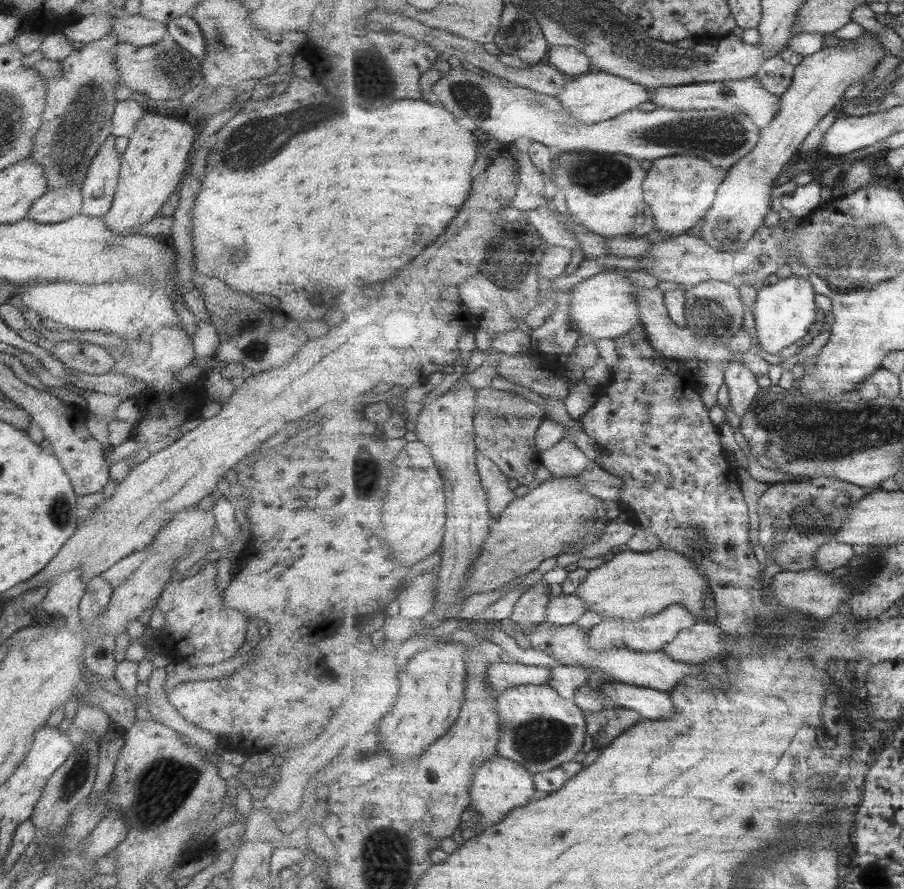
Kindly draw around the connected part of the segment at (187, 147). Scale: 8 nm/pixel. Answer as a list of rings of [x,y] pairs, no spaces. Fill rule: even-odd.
[[[146,113],[137,123],[134,133],[128,137],[128,147],[122,154],[121,167],[116,187],[112,209],[104,215],[105,223],[115,232],[121,235],[134,235],[134,228],[158,217],[160,208],[166,204],[166,200],[176,191],[178,185],[188,167],[190,151],[198,138],[199,129],[183,119],[172,118],[168,115]]]

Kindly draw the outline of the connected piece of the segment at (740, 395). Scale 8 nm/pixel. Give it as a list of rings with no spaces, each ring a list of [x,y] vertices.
[[[738,358],[732,360],[727,368],[727,386],[730,390],[730,408],[743,418],[747,410],[763,389],[756,374],[746,363]]]

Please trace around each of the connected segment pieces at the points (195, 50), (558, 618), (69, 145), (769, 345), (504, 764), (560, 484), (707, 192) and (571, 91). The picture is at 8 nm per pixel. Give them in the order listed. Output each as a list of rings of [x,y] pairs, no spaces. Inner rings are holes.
[[[189,14],[170,19],[166,28],[173,41],[177,42],[184,50],[197,56],[199,61],[205,57],[204,35],[198,23]]]
[[[574,591],[570,595],[553,597],[546,621],[554,623],[557,627],[568,626],[578,623],[588,612],[588,603]]]
[[[112,33],[105,34],[94,42],[85,43],[82,48],[75,48],[64,58],[60,62],[63,71],[60,79],[42,77],[46,86],[46,109],[30,157],[43,166],[48,191],[82,186],[88,165],[111,136],[116,86],[122,85],[113,55],[119,43],[122,42]]]
[[[793,274],[788,279],[761,287],[759,297],[754,308],[756,318],[757,340],[766,351],[772,355],[800,343],[812,330],[818,320],[817,293],[812,287],[812,282]]]
[[[497,755],[478,771],[471,792],[473,808],[480,813],[487,824],[495,824],[506,820],[517,808],[530,805],[531,800],[538,794],[538,788],[535,774],[532,774],[526,766]]]
[[[552,476],[527,495],[518,497],[503,517],[494,521],[482,557],[470,571],[463,595],[468,598],[476,593],[482,594],[510,585],[516,578],[526,577],[538,570],[546,560],[556,560],[566,546],[581,548],[595,543],[600,532],[604,533],[610,526],[605,501],[587,491],[582,479],[575,476]]]
[[[672,155],[656,159],[645,182],[645,191],[646,202],[657,219],[657,230],[682,235],[698,226],[716,205],[718,192],[729,173],[730,170],[698,155]]]
[[[595,71],[582,77],[572,78],[566,91],[562,95],[558,95],[558,100],[576,121],[599,123],[637,110],[646,102],[652,103],[652,89],[648,86],[642,86],[642,84],[636,84],[628,78],[622,78],[622,76]]]

